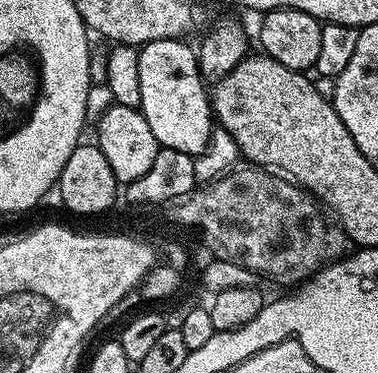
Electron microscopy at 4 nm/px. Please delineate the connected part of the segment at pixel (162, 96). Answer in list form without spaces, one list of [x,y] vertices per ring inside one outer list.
[[[163,39],[150,41],[139,48],[138,85],[142,89],[142,97],[138,109],[146,117],[146,125],[150,125],[150,130],[161,147],[178,149],[178,153],[195,157],[202,154],[208,148],[208,142],[212,140],[214,116],[210,91],[200,73],[197,52],[193,48],[191,51],[186,44],[187,42],[178,39]]]

